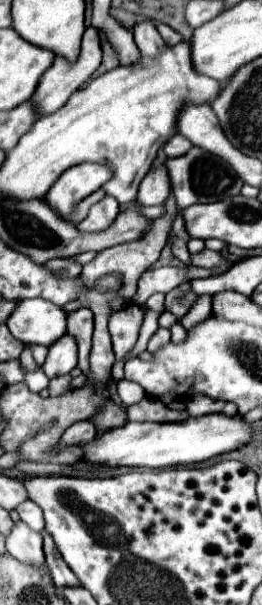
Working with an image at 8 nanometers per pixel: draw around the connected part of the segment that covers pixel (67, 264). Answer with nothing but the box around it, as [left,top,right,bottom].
[46,258,82,276]

